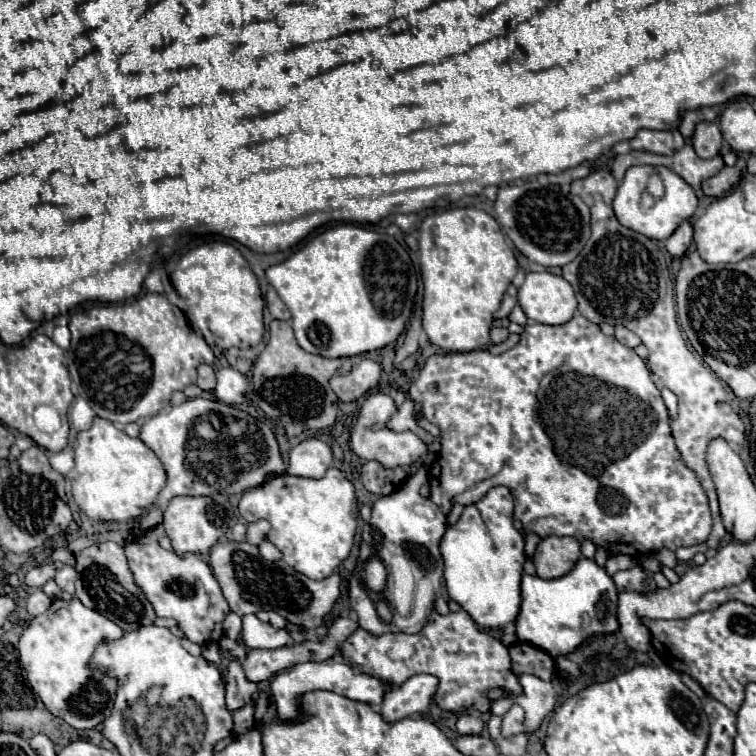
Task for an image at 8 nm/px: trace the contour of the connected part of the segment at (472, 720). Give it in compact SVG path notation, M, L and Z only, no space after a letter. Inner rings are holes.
M462 715L456 721L458 735L480 735L482 727L484 727L484 721L478 717L472 717L472 715Z

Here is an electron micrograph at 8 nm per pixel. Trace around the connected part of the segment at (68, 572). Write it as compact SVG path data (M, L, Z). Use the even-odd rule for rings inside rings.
M64 565L62 569L56 571L54 581L58 583L58 587L66 593L74 593L74 581L76 581L76 569L72 565Z

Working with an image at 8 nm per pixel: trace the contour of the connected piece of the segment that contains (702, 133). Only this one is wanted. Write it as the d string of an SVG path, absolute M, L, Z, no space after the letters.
M698 123L694 137L692 137L692 145L698 157L702 159L712 159L718 155L720 145L722 145L722 133L718 129L716 123Z

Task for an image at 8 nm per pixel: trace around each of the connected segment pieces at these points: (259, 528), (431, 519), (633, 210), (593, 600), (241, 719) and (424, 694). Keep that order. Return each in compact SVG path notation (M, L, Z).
M258 521L258 523L250 523L248 531L246 531L246 541L252 545L260 545L266 537L266 533L270 531L270 523L268 521Z
M417 473L412 475L402 489L380 497L374 505L372 505L372 517L368 521L368 525L376 531L382 533L382 537L390 543L396 545L396 549L402 549L402 553L410 559L412 571L416 575L416 579L420 577L430 577L434 583L440 581L442 577L442 555L438 551L438 543L446 531L446 515L430 501L420 497L418 489L422 485L422 480L427 480L430 473Z
M638 165L626 171L612 207L616 219L624 227L642 233L648 239L666 239L684 219L692 217L698 207L698 199L694 189L690 189L690 185L686 185L686 181L682 181L682 177L678 177L670 169Z
M582 557L570 573L558 579L522 577L522 607L516 617L516 635L550 657L568 655L592 635L614 635L618 631L616 605L618 591L614 581L594 561Z
M246 705L246 707L242 707L242 709L238 709L238 711L234 711L234 735L242 735L242 733L246 733L248 729L252 729L254 727L254 707L252 705Z
M418 675L404 681L400 687L390 687L382 699L382 719L386 723L400 721L404 717L416 717L432 705L430 697L438 685L436 677Z

